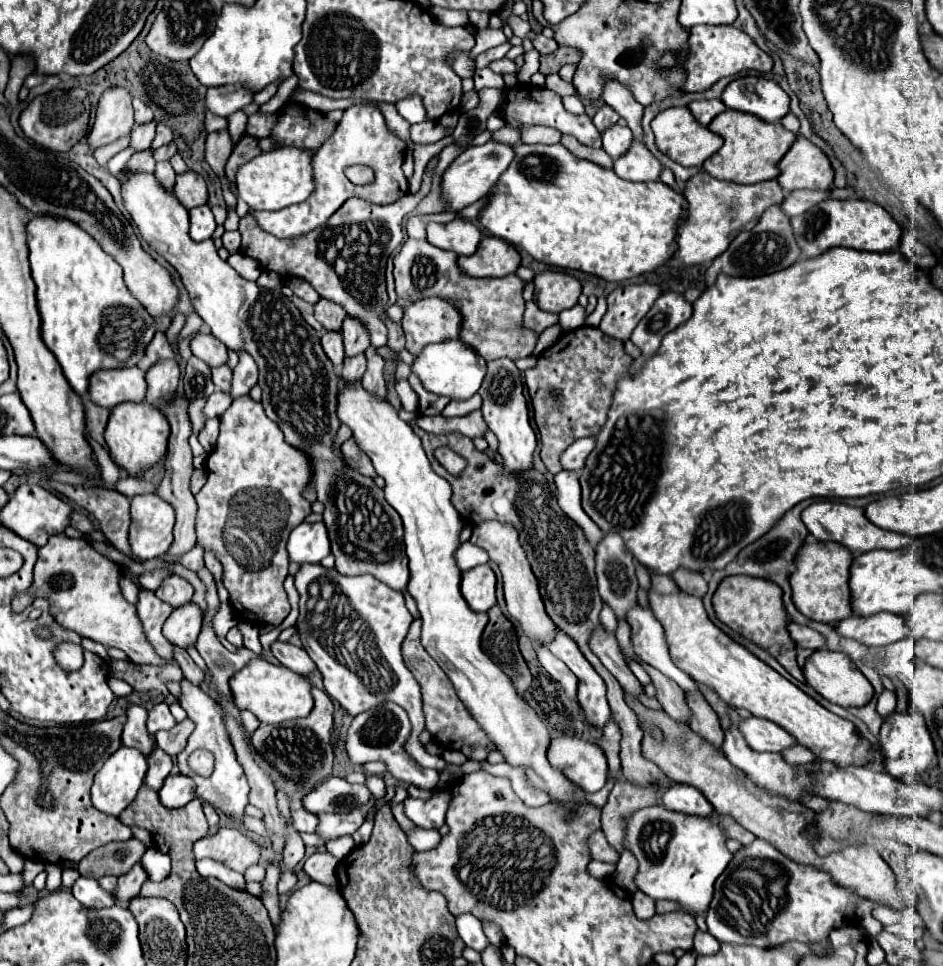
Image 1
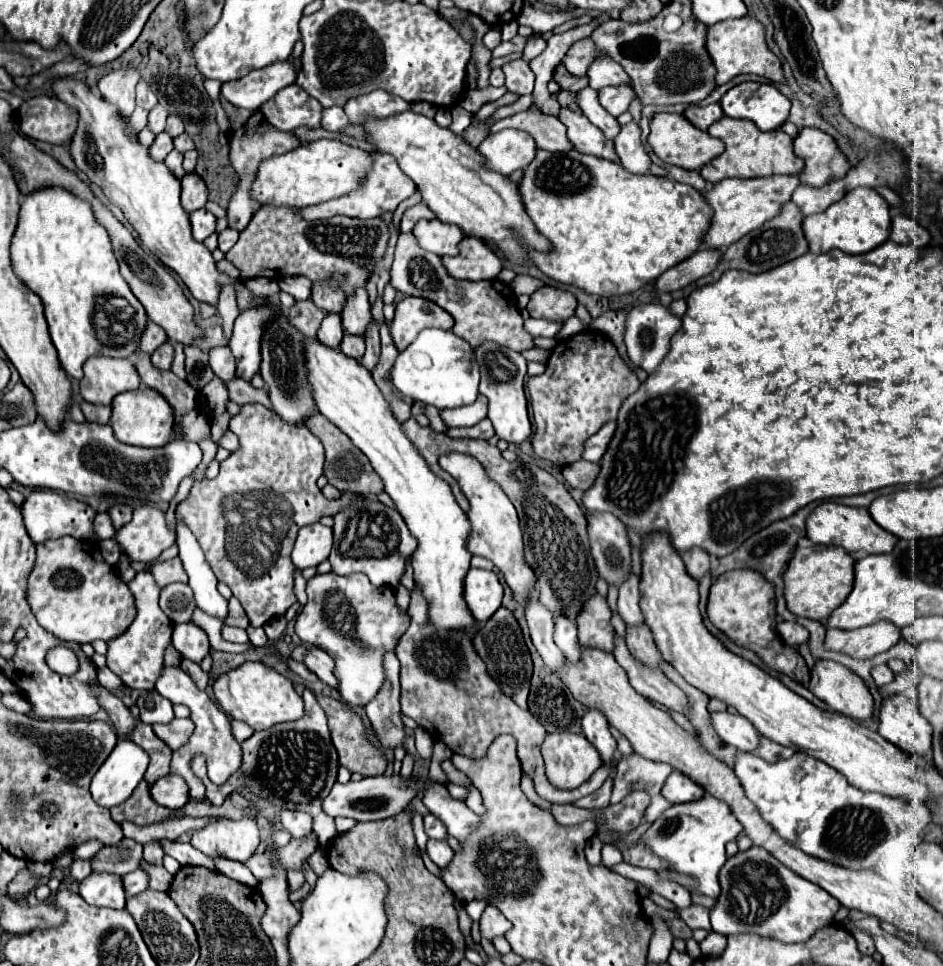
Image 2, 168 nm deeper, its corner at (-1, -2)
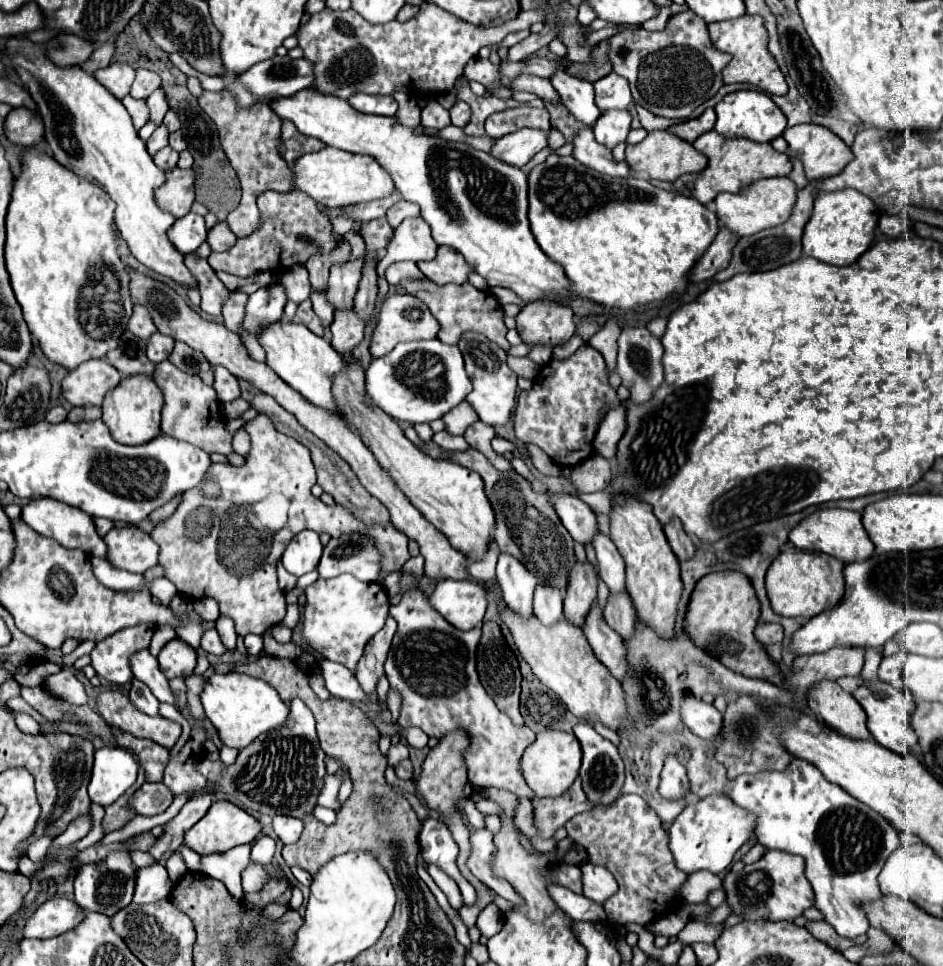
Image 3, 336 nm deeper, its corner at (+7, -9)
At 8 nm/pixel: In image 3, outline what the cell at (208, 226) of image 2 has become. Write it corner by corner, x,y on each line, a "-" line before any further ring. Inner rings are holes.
189,213
189,215
181,217
181,219
175,219
171,229
167,231
167,237
175,245
177,251
191,253
207,239
205,221
203,221
201,215

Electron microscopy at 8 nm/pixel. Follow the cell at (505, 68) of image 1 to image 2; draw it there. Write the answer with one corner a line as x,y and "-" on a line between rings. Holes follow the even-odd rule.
523,60
507,62
503,68
505,74
505,86
518,96
531,94
534,89
535,75
529,67
529,63

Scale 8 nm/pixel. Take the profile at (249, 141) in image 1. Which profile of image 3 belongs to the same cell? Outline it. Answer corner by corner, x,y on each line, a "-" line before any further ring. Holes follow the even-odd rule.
227,89
217,91
217,93
203,91
203,95
197,101
199,101
201,109
217,125
221,145
223,145
233,169
239,175
239,181
243,187
243,199
241,199
239,207
233,213
229,213
227,223
237,237
245,237
253,229
257,229
257,225
261,225
261,213
257,209
255,199
259,193
263,193
263,181
279,181
279,169
289,169
277,151
281,119
265,103
257,103
257,105
251,105
249,109
241,109
237,105
237,101
233,101
233,97
229,97

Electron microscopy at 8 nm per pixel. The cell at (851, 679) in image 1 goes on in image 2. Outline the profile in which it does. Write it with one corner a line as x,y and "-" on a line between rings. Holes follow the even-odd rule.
817,660
811,670
809,690
833,710
855,718
871,720
873,696
865,682
847,666
833,660

